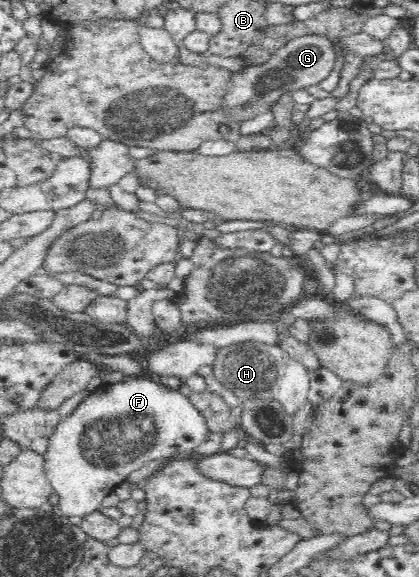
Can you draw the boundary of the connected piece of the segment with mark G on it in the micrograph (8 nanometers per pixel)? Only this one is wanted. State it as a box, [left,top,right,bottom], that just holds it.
[224,34,338,122]

